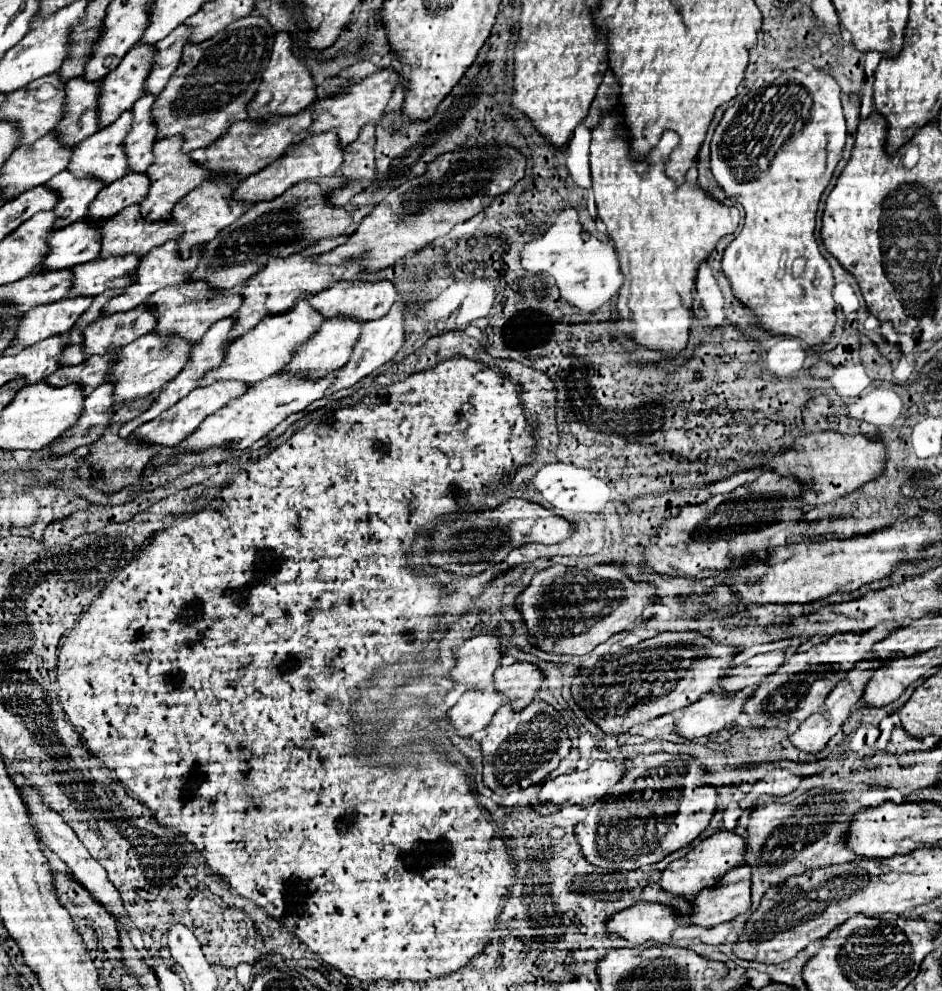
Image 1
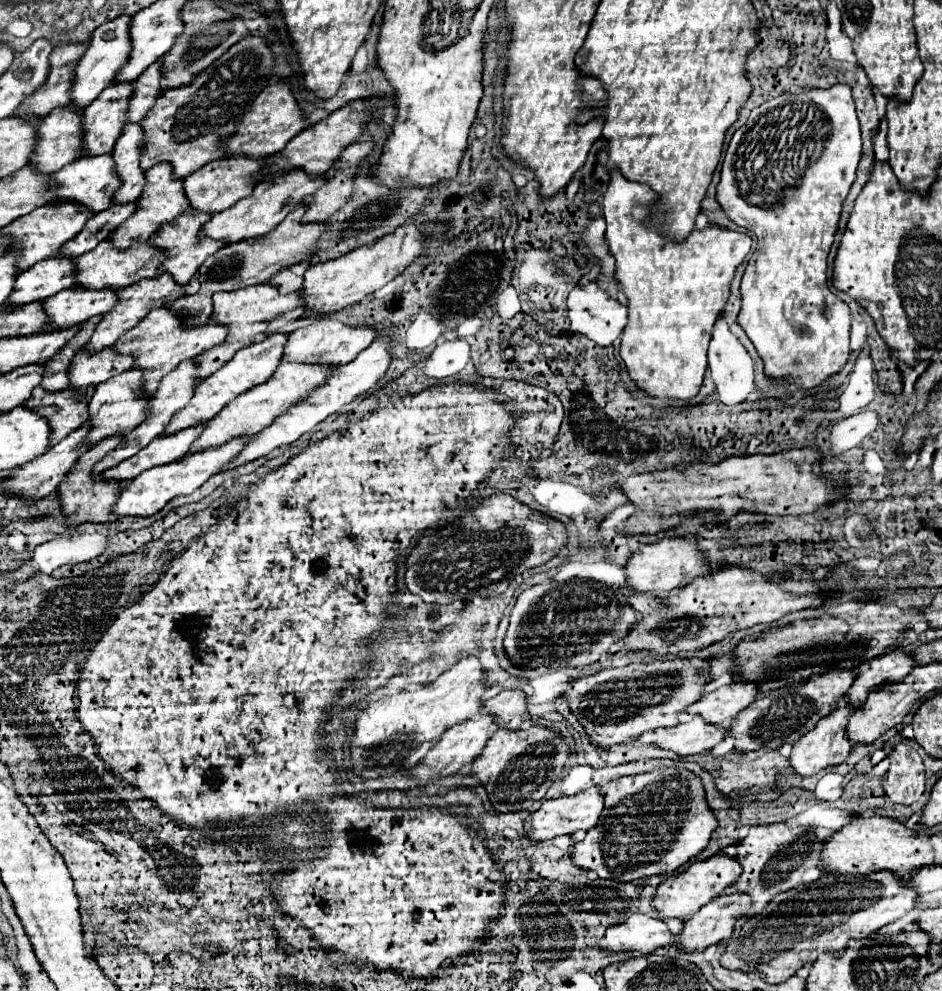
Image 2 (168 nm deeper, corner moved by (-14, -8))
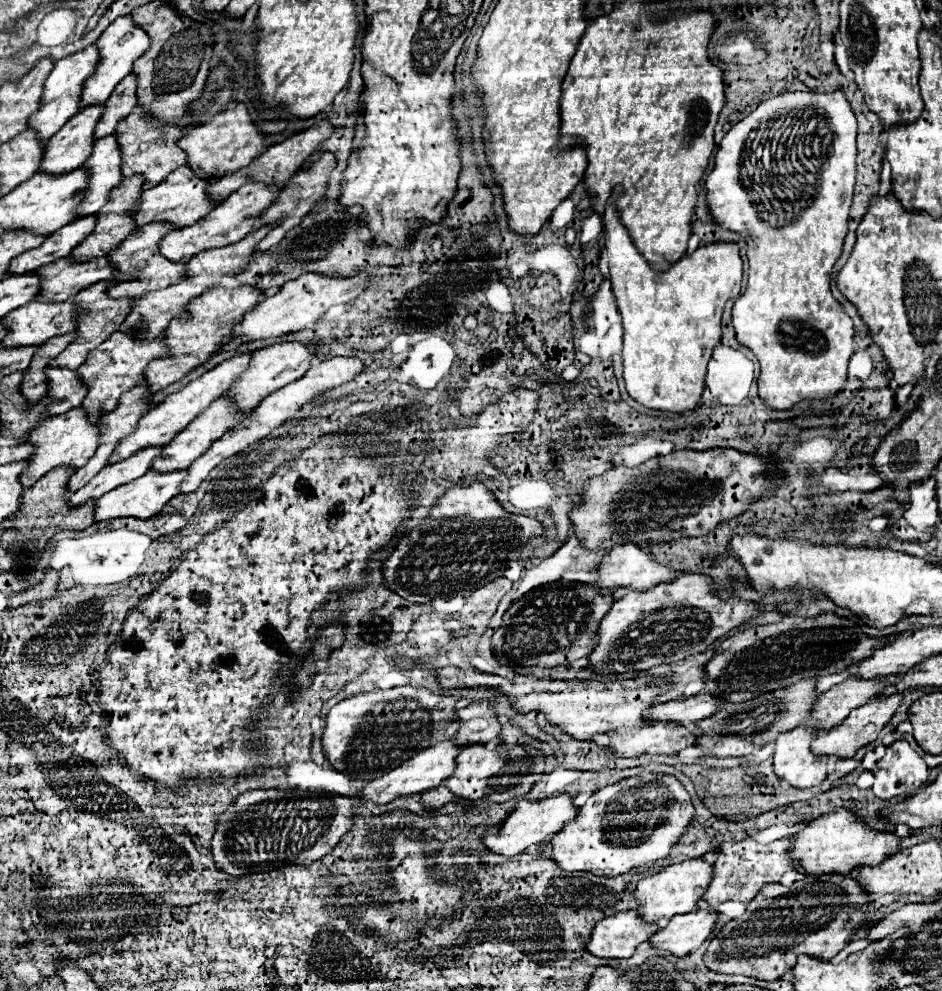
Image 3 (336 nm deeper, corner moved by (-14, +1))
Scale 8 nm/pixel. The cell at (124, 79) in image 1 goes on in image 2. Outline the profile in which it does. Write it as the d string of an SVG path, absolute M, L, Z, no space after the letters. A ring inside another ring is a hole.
M133 83L109 85L83 109L83 133L87 133L87 155L109 153L121 135Z

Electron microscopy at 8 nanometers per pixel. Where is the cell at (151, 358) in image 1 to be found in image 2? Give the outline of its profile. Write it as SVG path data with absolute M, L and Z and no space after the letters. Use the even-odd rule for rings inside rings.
M129 369L117 377L111 377L111 381L105 381L103 385L99 385L95 389L95 393L87 405L89 407L87 425L91 425L91 433L87 433L87 441L83 441L83 451L87 451L87 447L91 447L107 437L115 437L115 433L119 433L119 437L123 437L143 421L145 405L149 403L149 399L141 395L141 385L139 385L141 377L143 377L143 373L139 369Z

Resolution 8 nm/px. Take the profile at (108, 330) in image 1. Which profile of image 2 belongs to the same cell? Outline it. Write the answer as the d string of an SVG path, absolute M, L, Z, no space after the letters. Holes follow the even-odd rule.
M111 347L95 355L87 355L85 351L83 353L79 351L69 367L69 385L79 395L85 395L87 387L97 387L103 381L131 369L131 363L133 363L131 357L123 357L111 351Z

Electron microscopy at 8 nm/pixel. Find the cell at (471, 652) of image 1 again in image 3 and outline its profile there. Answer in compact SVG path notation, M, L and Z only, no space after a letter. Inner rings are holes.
M399 686L391 690L375 690L365 694L355 694L351 698L341 700L335 704L327 714L327 728L323 732L323 752L333 764L335 770L343 772L351 780L371 780L381 774L381 770L391 770L401 764L401 760L407 760L415 754L415 750L437 744L439 740L445 740L449 732L455 734L459 728L457 710L455 710L457 698L447 694L437 694L427 688L413 688L413 686Z

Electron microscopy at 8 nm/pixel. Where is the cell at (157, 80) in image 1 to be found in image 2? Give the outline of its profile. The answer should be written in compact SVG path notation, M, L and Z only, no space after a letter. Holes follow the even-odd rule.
M149 65L135 81L135 89L131 93L131 113L127 113L127 123L139 123L149 109L153 107L155 99L161 95L159 89L161 81L161 65Z

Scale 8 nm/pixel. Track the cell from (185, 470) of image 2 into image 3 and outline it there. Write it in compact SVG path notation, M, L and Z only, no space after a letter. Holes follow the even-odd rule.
M147 470L141 478L131 480L129 484L121 484L117 488L113 488L111 492L103 494L97 502L95 502L95 520L109 520L109 518L117 518L117 516L137 516L137 518L151 518L155 514L161 512L161 508L179 494L181 490L181 482L185 480L187 470L175 470L175 472L155 472L155 470Z

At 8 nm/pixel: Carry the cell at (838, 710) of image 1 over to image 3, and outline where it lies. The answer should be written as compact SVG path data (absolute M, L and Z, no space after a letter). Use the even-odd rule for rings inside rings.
M799 726L777 738L773 756L775 774L795 788L819 786L827 776L827 756L811 752L811 742L817 738L817 728Z

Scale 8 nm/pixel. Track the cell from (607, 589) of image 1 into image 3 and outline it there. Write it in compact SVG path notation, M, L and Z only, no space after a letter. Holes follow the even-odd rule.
M555 582L555 584L545 584L545 586L539 586L531 592L527 592L525 596L521 596L519 600L515 600L509 610L505 612L503 616L503 624L499 626L499 630L493 634L493 654L495 658L499 660L499 664L503 666L547 666L547 668L555 668L555 666L561 666L561 664L569 664L573 660L579 660L583 656L589 656L597 644L597 634L599 630L599 588L593 586L593 584L581 584L581 582Z

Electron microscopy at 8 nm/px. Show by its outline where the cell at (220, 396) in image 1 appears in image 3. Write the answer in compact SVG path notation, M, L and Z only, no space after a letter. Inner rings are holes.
M147 446L147 448L141 448L141 452L135 452L117 464L107 464L95 478L89 480L89 484L85 484L79 492L73 492L71 496L67 496L69 504L79 506L89 498L101 498L109 490L143 476L143 472L149 470L151 462L161 452L163 452L163 446Z

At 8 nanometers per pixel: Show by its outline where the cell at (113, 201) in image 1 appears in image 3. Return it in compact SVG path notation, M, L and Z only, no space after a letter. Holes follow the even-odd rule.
M83 216L79 220L73 220L71 224L59 228L51 236L45 238L45 244L39 248L33 248L31 252L17 256L11 262L11 274L15 272L33 272L39 266L51 264L59 258L67 258L95 228L97 216Z

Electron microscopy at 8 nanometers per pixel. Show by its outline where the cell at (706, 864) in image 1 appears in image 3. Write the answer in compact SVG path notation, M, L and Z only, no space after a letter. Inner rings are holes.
M691 858L679 864L671 864L663 868L659 874L653 874L649 878L643 878L637 884L635 898L639 900L637 912L647 920L647 922L663 922L669 920L675 914L685 914L697 910L697 902L701 896L707 892L709 884L713 880L713 864L709 864L703 858Z

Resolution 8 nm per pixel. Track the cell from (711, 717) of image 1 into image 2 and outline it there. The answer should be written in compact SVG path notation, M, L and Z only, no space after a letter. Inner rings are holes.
M693 717L687 723L679 723L675 727L667 729L655 729L653 745L661 749L673 751L677 757L687 755L699 755L703 751L713 749L723 737L727 735L727 729L717 729L709 723L705 723L699 717Z

